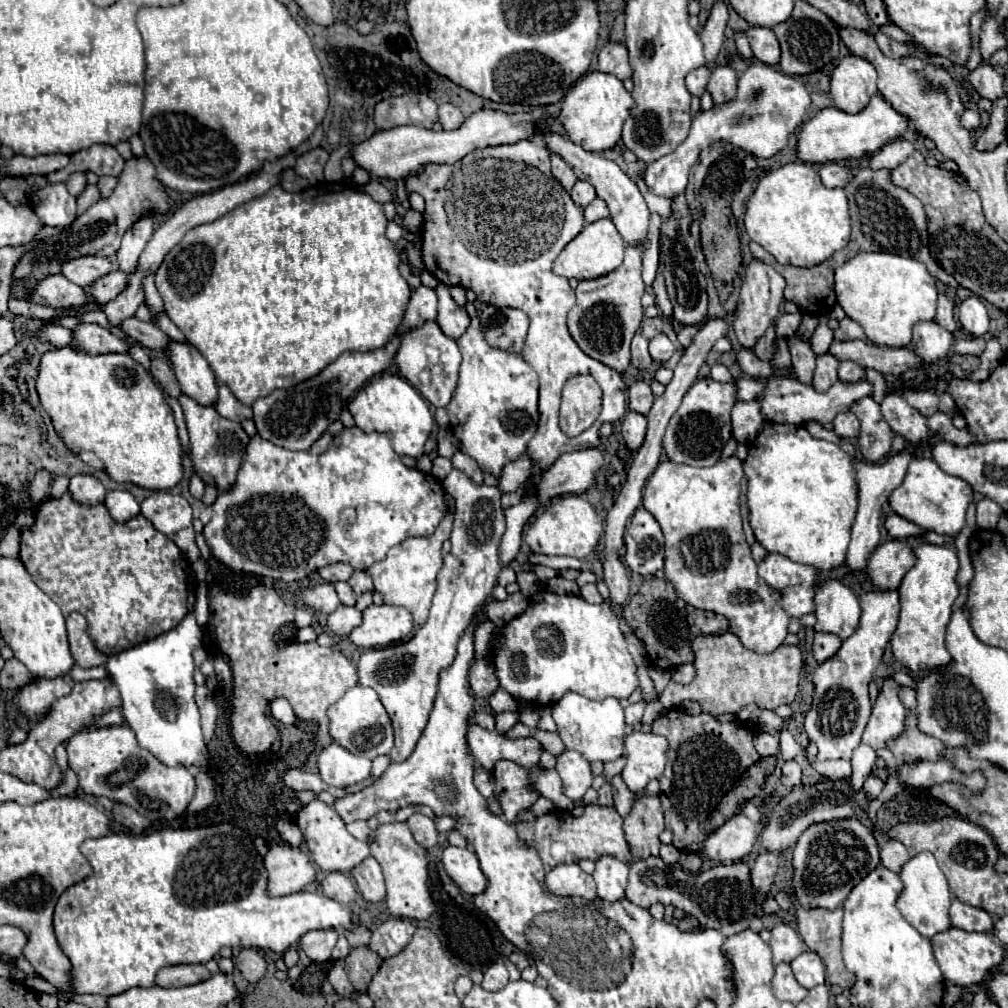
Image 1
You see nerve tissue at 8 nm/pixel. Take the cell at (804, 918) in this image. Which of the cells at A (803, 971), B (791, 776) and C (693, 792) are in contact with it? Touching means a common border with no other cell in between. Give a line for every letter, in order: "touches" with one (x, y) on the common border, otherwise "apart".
A: touches (822, 962)
B: apart
C: apart

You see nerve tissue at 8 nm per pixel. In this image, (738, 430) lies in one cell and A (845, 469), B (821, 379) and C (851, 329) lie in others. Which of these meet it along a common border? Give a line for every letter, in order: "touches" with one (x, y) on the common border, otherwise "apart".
A: touches (756, 434)
B: apart
C: apart

